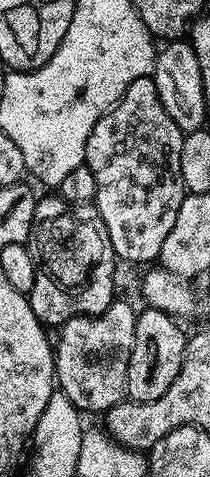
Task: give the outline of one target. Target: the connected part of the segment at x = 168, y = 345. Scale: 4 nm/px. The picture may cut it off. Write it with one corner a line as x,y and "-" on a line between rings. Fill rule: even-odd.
146,306
138,312
136,318
136,342
132,342
132,358
128,358
128,378
126,379
127,397
136,402
152,402
172,386
176,374
180,374
180,366
184,358
184,350
188,339
187,333
182,333
182,328
175,317
166,312

